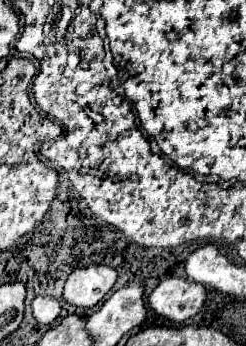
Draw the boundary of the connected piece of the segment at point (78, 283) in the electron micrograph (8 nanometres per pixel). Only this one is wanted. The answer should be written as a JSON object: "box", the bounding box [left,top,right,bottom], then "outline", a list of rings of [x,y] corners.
{"box":[63,266,117,310],"outline":[[[87,266],[77,268],[65,282],[63,300],[71,306],[89,310],[99,304],[117,280],[117,272],[109,266]]]}

